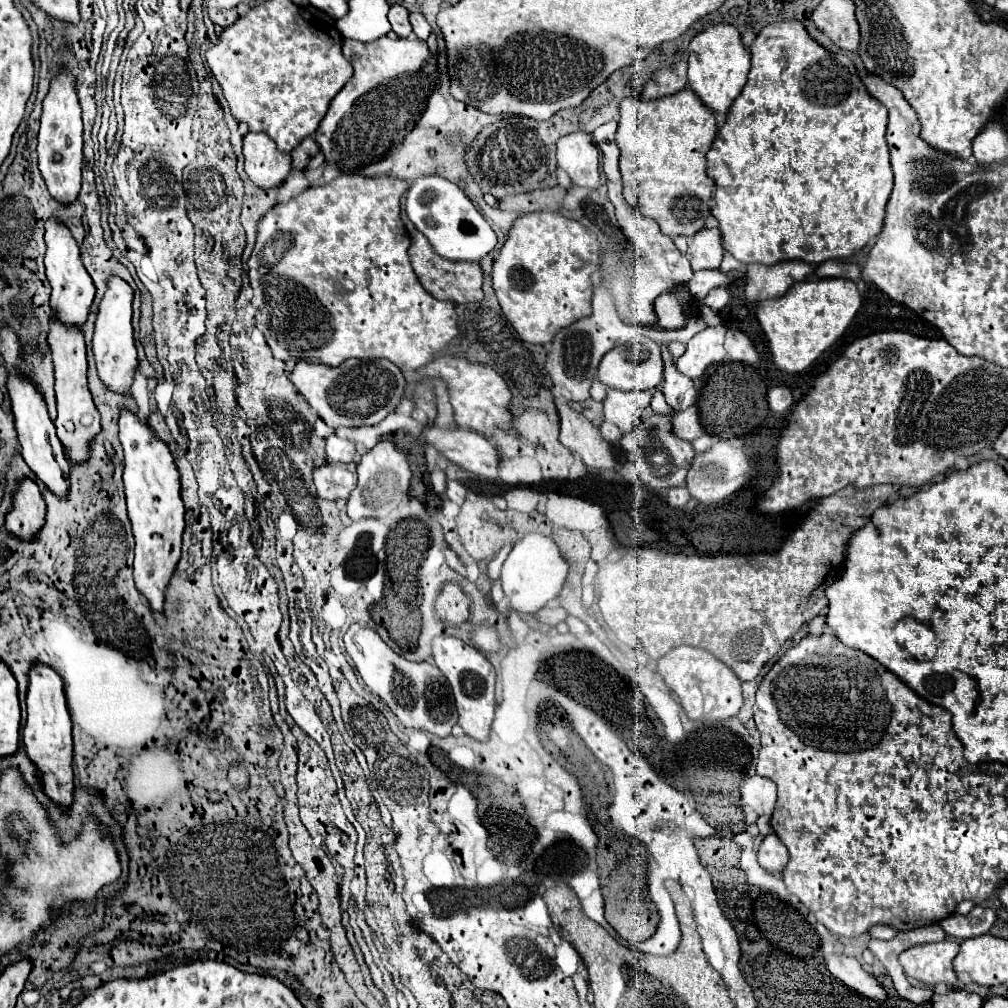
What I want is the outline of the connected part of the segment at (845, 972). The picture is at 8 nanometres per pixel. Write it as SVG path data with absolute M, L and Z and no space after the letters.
M827 955L825 957L825 963L827 963L827 969L837 977L841 979L847 987L859 991L861 995L869 997L869 999L875 999L879 1003L885 1003L887 1001L887 991L879 985L879 981L867 973L861 963L855 959L855 957L847 957L847 955Z

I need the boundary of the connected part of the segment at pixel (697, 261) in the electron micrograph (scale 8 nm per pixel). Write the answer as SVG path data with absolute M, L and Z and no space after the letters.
M703 227L689 239L689 249L685 257L689 259L693 271L699 269L717 269L723 259L723 243L721 243L721 231L717 227L707 229Z

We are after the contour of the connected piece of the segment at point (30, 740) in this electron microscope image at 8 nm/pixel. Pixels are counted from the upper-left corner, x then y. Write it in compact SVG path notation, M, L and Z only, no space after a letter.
M31 663L29 669L29 689L27 689L27 725L23 731L23 743L31 761L43 773L45 793L57 801L59 805L71 803L73 791L73 767L71 767L71 715L67 709L67 699L63 691L61 675L45 665L45 663Z

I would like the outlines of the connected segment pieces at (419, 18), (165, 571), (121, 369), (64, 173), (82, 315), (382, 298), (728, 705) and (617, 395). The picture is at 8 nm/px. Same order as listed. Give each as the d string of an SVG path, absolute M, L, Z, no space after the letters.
M413 11L411 15L409 15L409 21L411 21L411 25L413 25L413 35L417 37L417 39L427 39L429 37L429 33L431 33L431 27L429 27L429 23L425 21L425 17L419 13L419 11Z
M127 407L119 409L119 441L125 451L123 483L135 535L135 585L147 597L149 605L155 611L161 611L165 587L181 557L181 535L185 529L185 507L179 495L181 475L167 443L161 441L155 431Z
M117 275L107 277L107 289L103 299L99 301L97 321L95 321L95 335L93 335L93 353L97 361L97 373L101 375L103 383L119 393L129 393L133 383L133 373L137 367L137 351L133 343L133 327L131 327L131 303L133 303L133 289Z
M63 65L53 77L49 93L43 99L43 115L39 129L39 171L49 187L49 193L61 203L75 201L81 189L81 163L83 163L81 135L83 135L81 105L75 87L75 75L67 65Z
M47 219L45 221L45 243L47 243L47 253L45 253L45 275L51 285L51 309L59 315L59 319L65 323L71 323L75 327L81 327L87 319L89 307L95 297L95 287L89 277L89 273L83 267L79 245L73 239L69 227L61 223L59 219Z
M349 177L347 181L337 181L331 185L319 185L319 187L309 187L301 195L289 199L287 203L279 203L273 209L269 209L257 223L257 241L253 247L253 253L249 257L249 281L253 289L253 299L251 305L255 307L255 319L257 319L257 329L263 331L273 357L279 361L315 361L315 363L325 363L331 367L339 367L343 361L357 357L357 359L373 359L373 357L385 357L393 361L397 367L401 367L405 379L409 383L419 383L423 381L423 375L419 369L429 365L433 359L437 359L449 343L459 335L457 327L457 311L455 303L451 301L439 301L433 295L429 295L423 285L419 283L411 261L409 261L409 243L411 235L407 233L405 225L401 223L401 197L409 189L409 183L393 177Z
M679 645L671 649L663 659L659 659L657 671L665 679L667 687L679 697L683 711L693 721L731 719L743 707L741 681L737 679L737 675L733 675L733 671L729 671L729 667L725 667L725 663L721 663L717 657L713 657L705 649Z
M609 391L607 399L603 401L603 417L605 421L617 425L621 433L631 433L641 419L645 407L651 401L651 393L645 391Z

